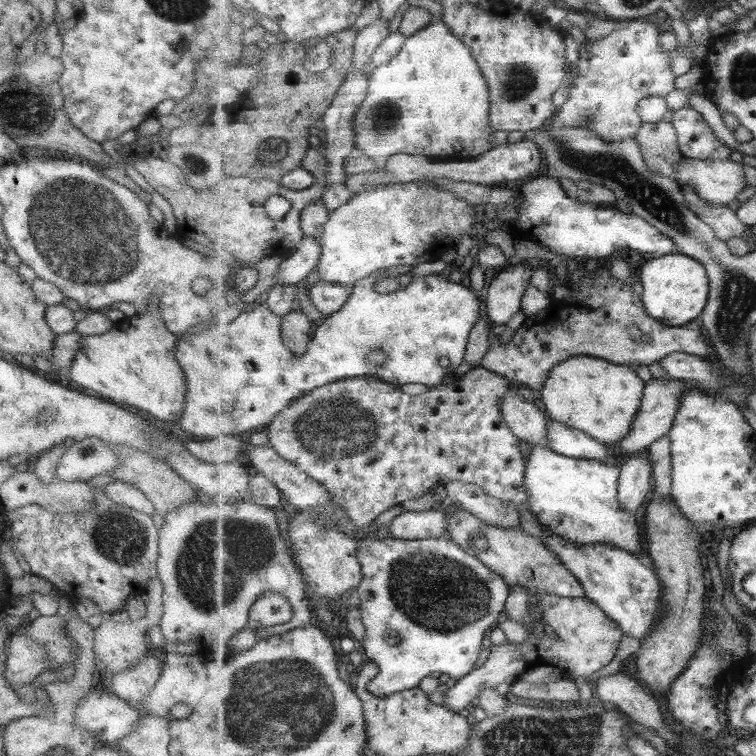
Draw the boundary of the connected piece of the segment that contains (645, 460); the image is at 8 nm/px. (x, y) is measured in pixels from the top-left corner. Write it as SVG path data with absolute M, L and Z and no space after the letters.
M649 450L628 457L622 466L620 503L625 510L635 514L646 502L648 494L654 492L654 461Z

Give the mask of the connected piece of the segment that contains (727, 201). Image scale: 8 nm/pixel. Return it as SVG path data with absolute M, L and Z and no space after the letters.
M737 156L728 160L685 158L677 166L682 186L693 187L713 204L732 206L738 194L748 186L745 164Z

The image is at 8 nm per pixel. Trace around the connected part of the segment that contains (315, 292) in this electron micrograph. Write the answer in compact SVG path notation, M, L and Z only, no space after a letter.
M320 280L308 289L315 306L322 314L330 316L340 312L348 304L354 294L355 285L346 286Z

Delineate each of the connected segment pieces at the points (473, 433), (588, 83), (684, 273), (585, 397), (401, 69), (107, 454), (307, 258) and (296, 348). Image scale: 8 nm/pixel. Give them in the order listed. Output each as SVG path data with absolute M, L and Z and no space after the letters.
M484 367L478 370L472 370L470 374L466 374L466 378L462 378L460 382L452 384L452 386L438 386L428 394L410 395L403 392L400 385L390 382L384 382L379 377L367 375L364 377L350 378L343 381L334 382L334 384L323 386L313 390L312 392L299 398L290 408L283 410L276 417L276 420L269 425L270 444L277 450L285 459L294 462L300 468L306 470L312 478L320 480L324 486L333 494L333 498L337 503L342 504L349 516L356 522L360 532L370 532L372 525L384 512L388 512L390 508L403 504L412 498L422 498L426 494L431 494L432 490L443 484L446 480L460 480L462 482L470 482L482 486L488 494L508 500L512 504L516 504L518 511L522 508L528 508L532 513L532 503L530 503L530 489L526 485L526 470L528 470L527 458L520 448L520 437L516 436L511 426L508 426L504 411L502 411L502 400L504 396L516 390L517 382L505 377L504 375L487 370Z
M631 19L618 22L616 30L602 40L591 39L580 47L579 75L569 82L570 101L556 114L556 121L564 127L588 127L600 133L608 143L637 138L645 125L639 114L639 105L652 96L667 98L676 90L676 74L672 70L670 51L660 48L660 30L650 20Z
M682 252L657 255L642 269L643 299L647 311L667 326L685 326L700 318L711 300L712 282L703 262Z
M578 356L556 366L549 376L541 395L550 418L587 432L606 444L618 443L630 436L648 386L633 366L594 356Z
M445 21L434 22L409 37L402 53L389 64L375 68L369 98L355 117L359 153L372 158L394 154L424 155L452 161L470 161L494 149L492 93L487 76L470 46L451 32Z
M84 437L66 450L56 466L56 480L87 482L94 476L112 472L120 457L101 438Z
M316 237L302 241L300 248L282 262L276 274L278 282L284 285L305 285L306 278L319 268L323 256L323 246Z
M299 307L282 318L284 318L284 344L288 344L296 355L304 355L310 349L310 343L316 335L314 321L310 320L310 316Z

